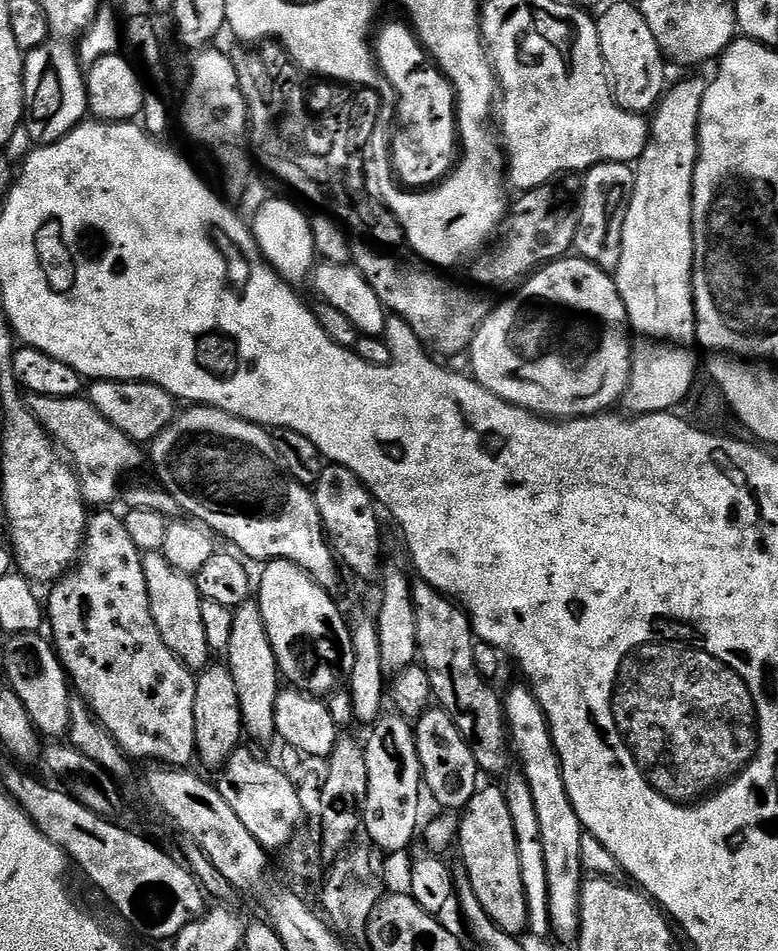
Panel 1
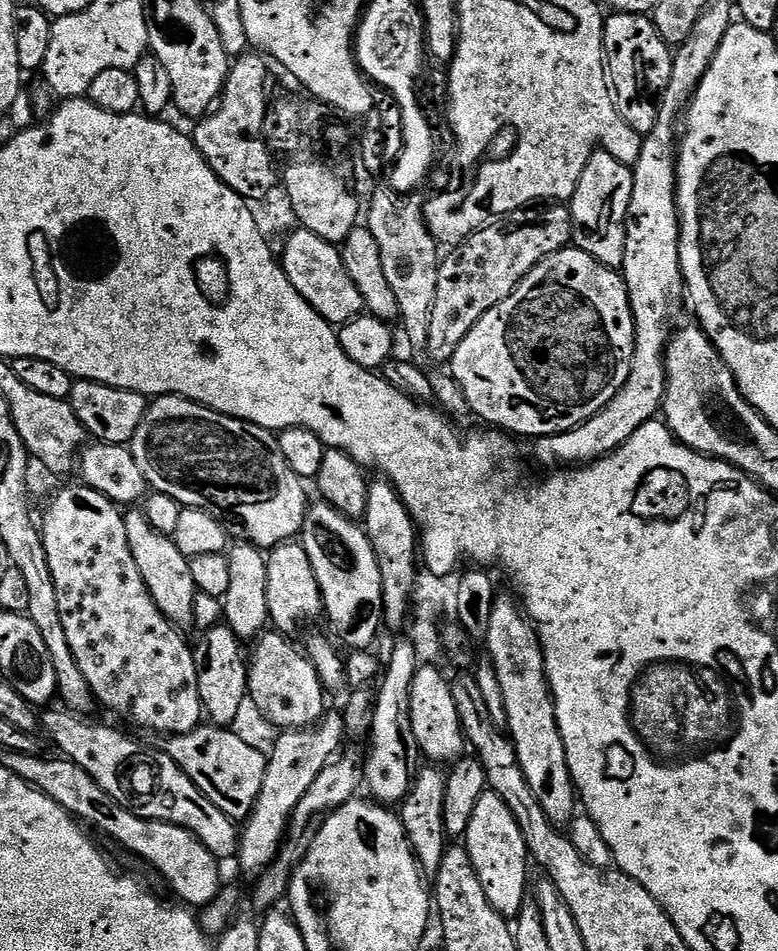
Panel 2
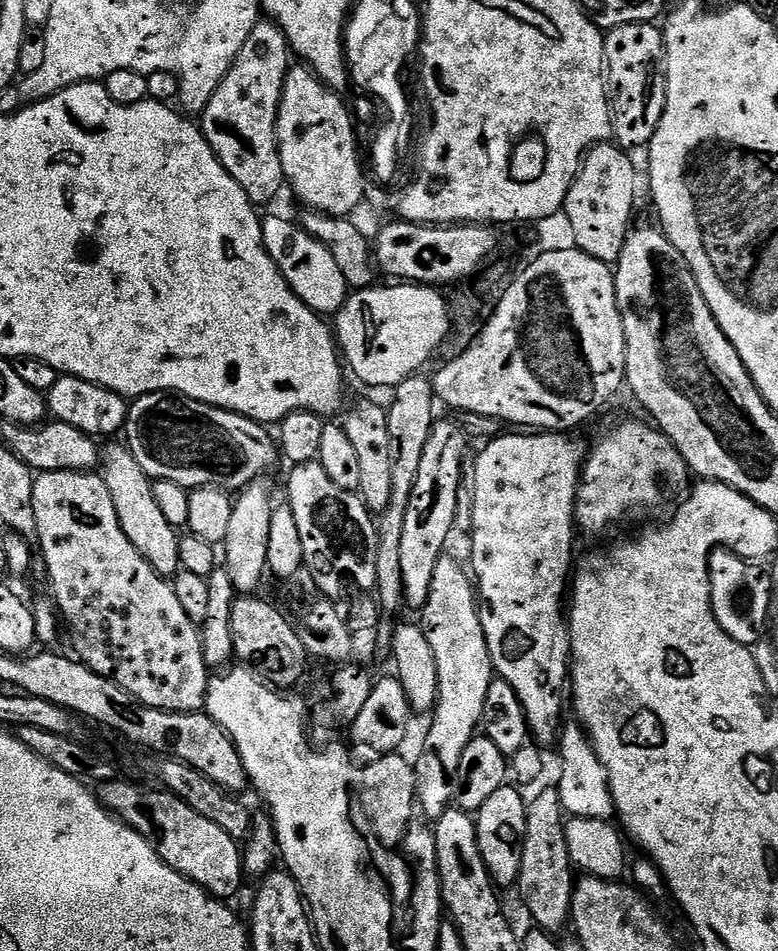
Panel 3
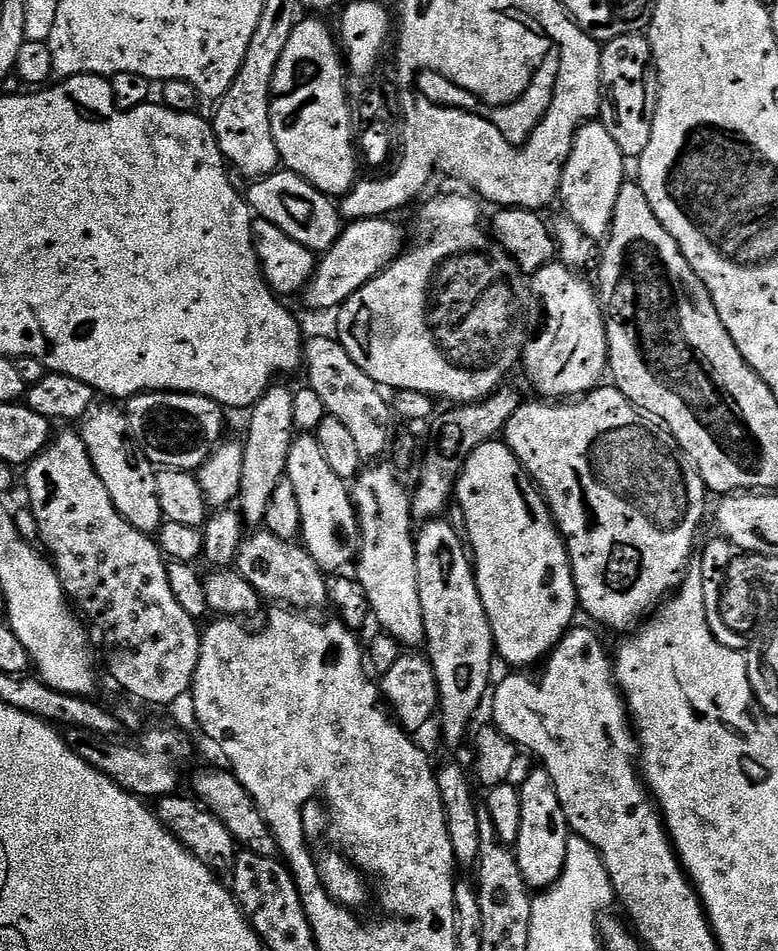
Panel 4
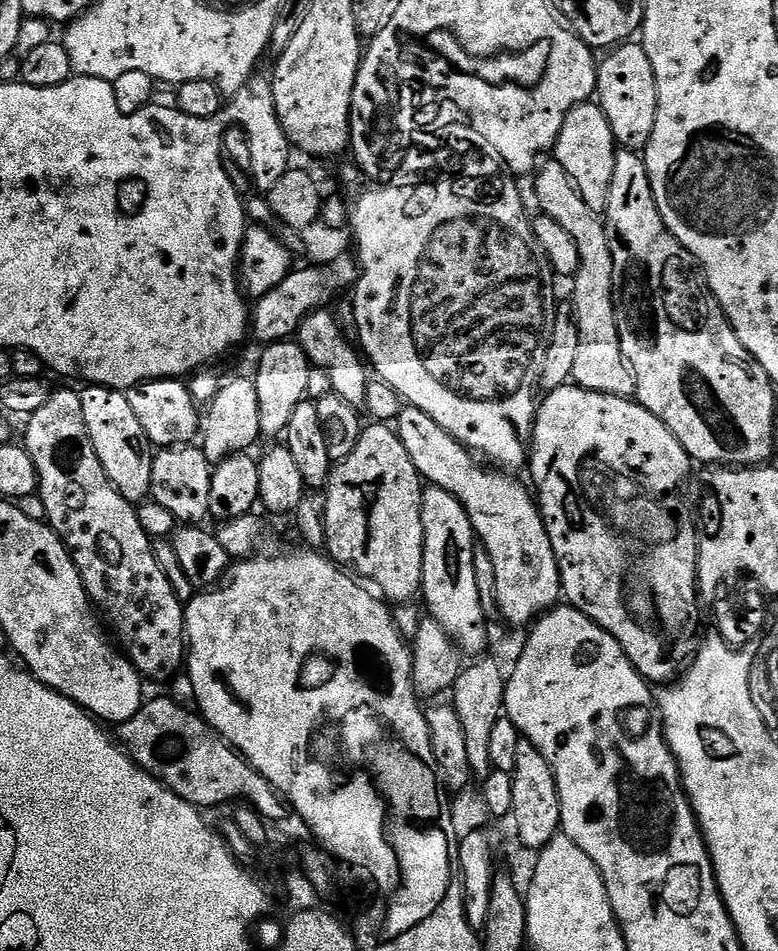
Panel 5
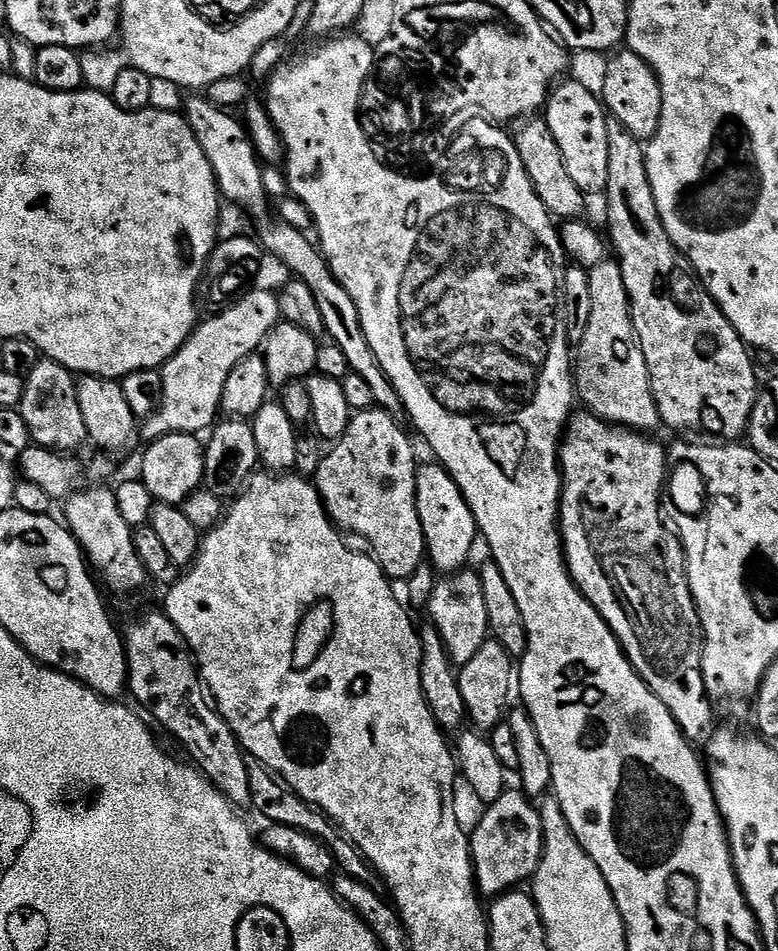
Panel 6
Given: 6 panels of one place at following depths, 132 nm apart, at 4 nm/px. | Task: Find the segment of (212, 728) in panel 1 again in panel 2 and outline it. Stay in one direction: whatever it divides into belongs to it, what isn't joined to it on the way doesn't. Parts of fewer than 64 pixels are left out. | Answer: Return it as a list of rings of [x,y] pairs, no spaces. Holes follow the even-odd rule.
[[[221,622],[214,625],[210,630],[206,630],[199,637],[200,641],[195,641],[192,657],[196,663],[198,670],[198,694],[202,698],[202,706],[204,707],[204,716],[207,717],[213,725],[230,726],[237,717],[239,706],[241,706],[242,698],[246,698],[248,693],[248,665],[246,659],[246,648],[240,639],[234,634],[234,630],[230,630],[228,625]]]

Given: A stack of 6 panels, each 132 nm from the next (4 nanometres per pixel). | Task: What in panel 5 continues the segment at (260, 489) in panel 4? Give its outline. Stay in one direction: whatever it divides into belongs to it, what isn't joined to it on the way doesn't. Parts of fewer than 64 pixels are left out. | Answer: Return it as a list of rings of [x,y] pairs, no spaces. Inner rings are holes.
[[[277,342],[267,345],[260,356],[254,379],[258,390],[258,426],[261,437],[283,437],[290,426],[294,410],[307,397],[312,365],[296,342]]]

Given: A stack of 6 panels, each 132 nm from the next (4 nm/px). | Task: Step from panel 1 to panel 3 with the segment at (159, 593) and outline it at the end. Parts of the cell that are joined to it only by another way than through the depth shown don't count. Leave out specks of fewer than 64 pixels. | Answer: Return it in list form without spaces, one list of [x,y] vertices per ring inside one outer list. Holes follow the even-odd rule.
[[[108,442],[103,445],[100,454],[100,468],[106,482],[106,490],[110,490],[110,498],[114,498],[114,510],[118,510],[118,522],[122,522],[122,530],[126,530],[126,538],[130,538],[130,542],[134,542],[134,550],[138,550],[138,554],[142,554],[142,558],[146,558],[146,562],[150,562],[150,566],[159,576],[175,577],[176,573],[181,571],[181,533],[174,526],[170,526],[170,522],[166,522],[166,517],[158,507],[158,501],[154,499],[154,490],[152,489],[154,481],[151,476],[146,474],[146,470],[142,470],[142,466],[138,466],[138,458],[134,458],[127,443],[112,443],[116,442]]]

